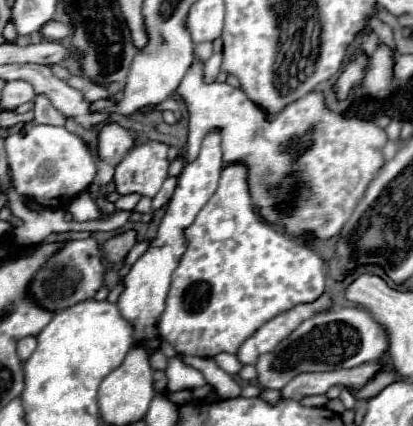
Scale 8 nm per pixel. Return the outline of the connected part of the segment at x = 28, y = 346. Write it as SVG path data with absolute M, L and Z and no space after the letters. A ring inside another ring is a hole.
M24 337L24 339L20 339L16 349L18 349L18 357L22 361L26 361L28 355L32 355L32 351L36 349L36 337Z

